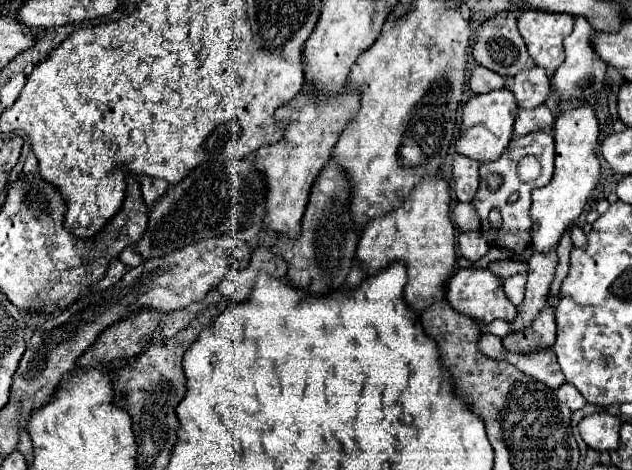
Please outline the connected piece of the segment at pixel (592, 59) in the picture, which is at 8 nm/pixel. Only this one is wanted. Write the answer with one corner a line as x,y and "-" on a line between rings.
577,17
575,19
575,27
571,31
571,35
563,41
565,45
565,63
557,69
557,73
551,77
551,87
555,89
555,93
561,97
561,99
587,99
591,95
595,95
601,85
603,85
603,77
605,77
605,71
607,71
607,63
595,53
595,47
593,47
593,37
595,35
595,29
593,25
585,19
585,17

